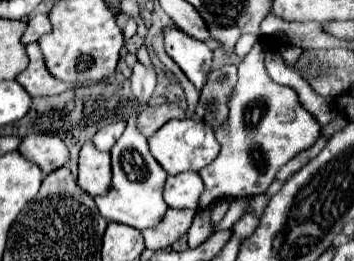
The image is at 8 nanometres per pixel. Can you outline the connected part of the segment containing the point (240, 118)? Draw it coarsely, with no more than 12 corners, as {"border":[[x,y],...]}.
{"border":[[239,63],[199,205],[265,193],[321,125],[271,81]]}

